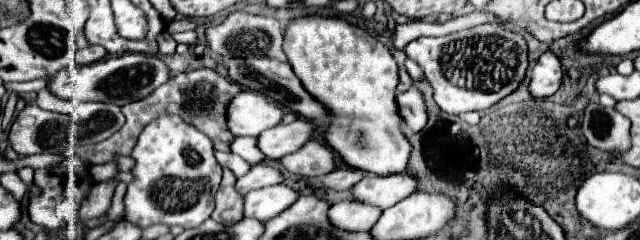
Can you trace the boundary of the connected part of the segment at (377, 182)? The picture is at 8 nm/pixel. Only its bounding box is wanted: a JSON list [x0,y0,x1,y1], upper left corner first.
[351,173,417,209]

